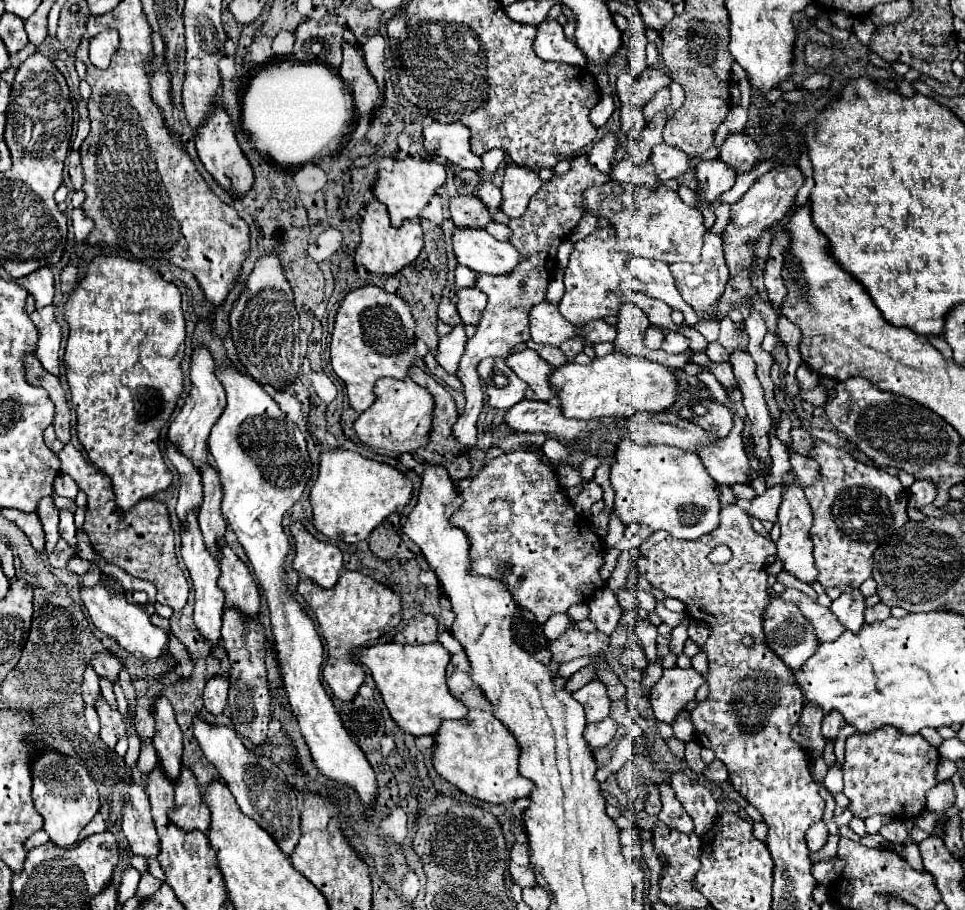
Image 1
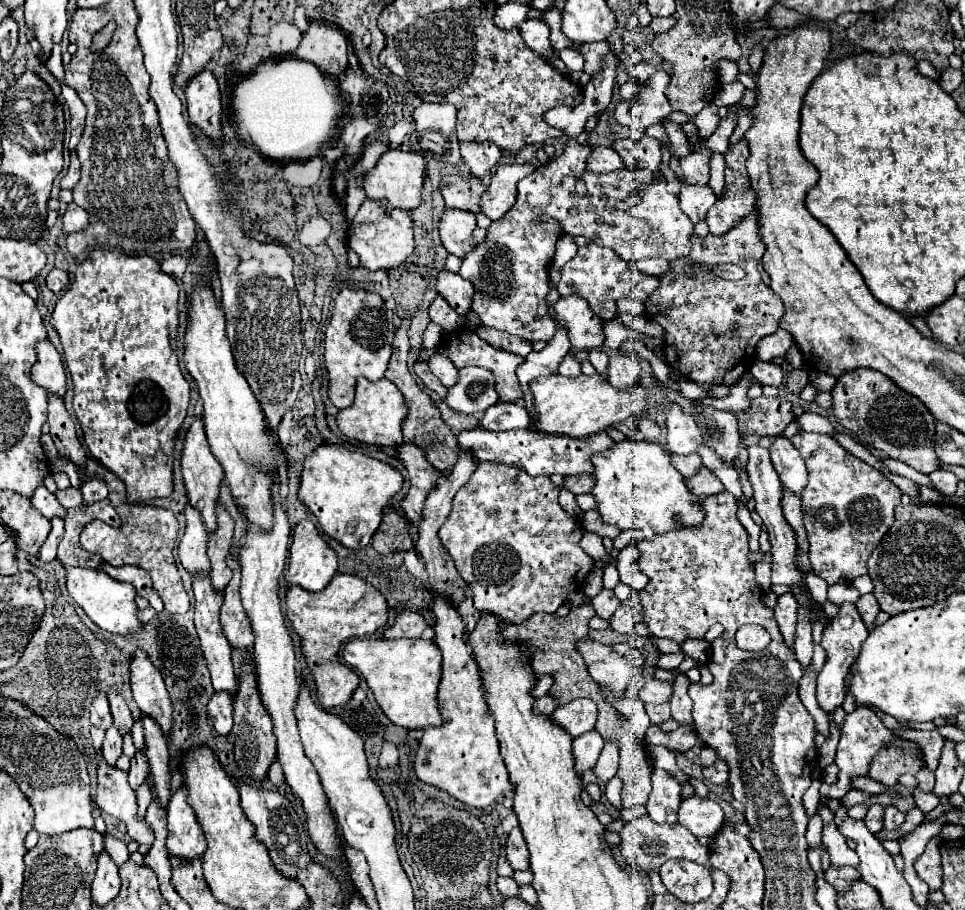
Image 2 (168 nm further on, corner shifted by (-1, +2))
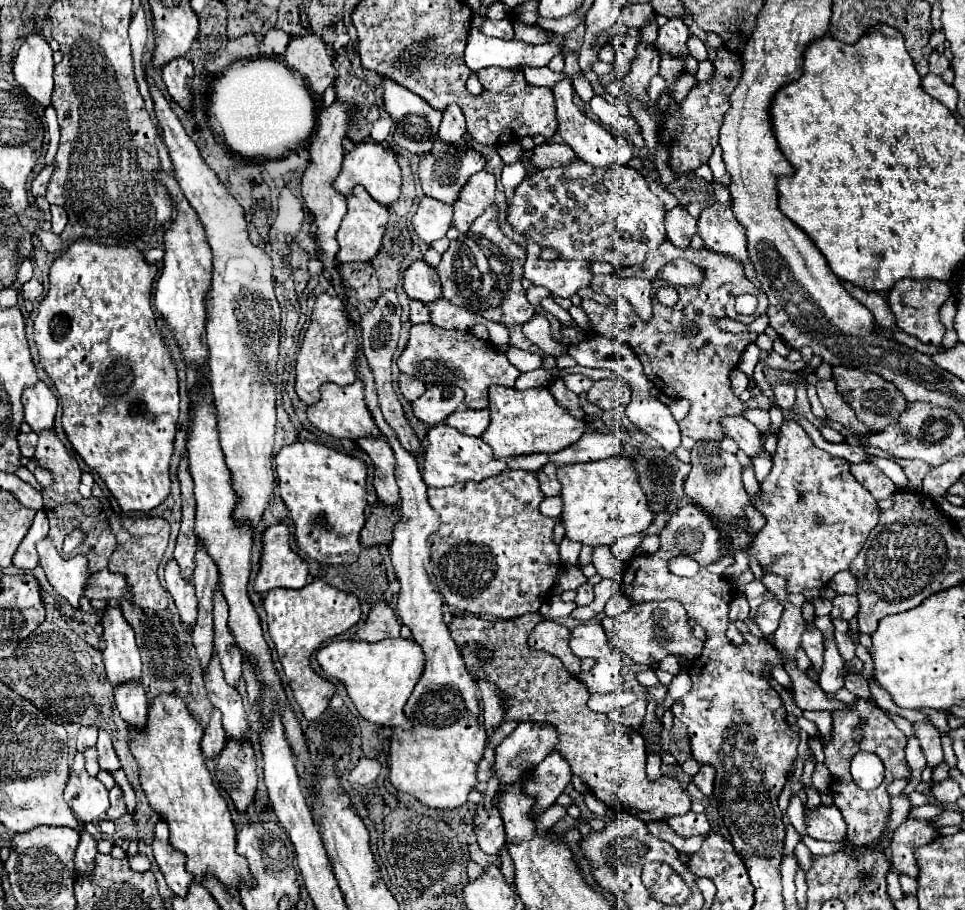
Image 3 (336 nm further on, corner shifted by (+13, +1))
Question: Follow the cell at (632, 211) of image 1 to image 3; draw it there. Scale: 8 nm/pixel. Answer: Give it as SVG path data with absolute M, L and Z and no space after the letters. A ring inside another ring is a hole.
M575 160L569 168L539 170L537 176L523 180L515 188L511 208L507 214L515 232L525 232L543 248L557 248L561 258L583 258L611 262L615 268L641 264L647 252L657 250L665 236L665 208L663 202L649 190L645 176L631 166L613 164L609 168L593 168L583 160Z

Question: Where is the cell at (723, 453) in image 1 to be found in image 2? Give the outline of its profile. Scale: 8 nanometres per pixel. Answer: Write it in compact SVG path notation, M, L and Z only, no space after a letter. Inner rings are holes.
M671 403L665 413L665 427L667 427L667 447L677 455L689 455L697 451L701 441L701 431L695 419L683 413L679 403Z

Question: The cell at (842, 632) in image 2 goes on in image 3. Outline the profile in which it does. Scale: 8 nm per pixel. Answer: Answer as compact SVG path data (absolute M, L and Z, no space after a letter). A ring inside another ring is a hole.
M831 618L831 624L833 624L833 638L835 638L835 644L837 644L837 650L844 660L852 660L855 657L855 646L851 642L849 622L845 622L841 618Z

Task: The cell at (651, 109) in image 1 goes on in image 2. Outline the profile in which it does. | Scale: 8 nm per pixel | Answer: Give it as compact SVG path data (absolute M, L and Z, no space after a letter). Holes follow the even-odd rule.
M627 51L621 53L619 61L625 63L625 69L627 69L629 77L631 77L633 81L637 81L637 83L645 83L645 81L657 71L657 69L655 69L653 65L649 65L647 61L635 61Z

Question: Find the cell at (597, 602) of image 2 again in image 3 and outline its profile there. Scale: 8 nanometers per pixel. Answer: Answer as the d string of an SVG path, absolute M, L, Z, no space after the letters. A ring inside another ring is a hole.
M585 582L583 586L577 588L577 598L575 598L577 606L587 606L593 602L593 598L595 598L595 594L593 594L593 586L589 582Z

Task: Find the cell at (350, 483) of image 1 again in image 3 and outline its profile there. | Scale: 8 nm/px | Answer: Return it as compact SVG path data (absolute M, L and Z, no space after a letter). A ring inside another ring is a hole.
M315 442L283 446L275 456L277 490L295 522L297 546L325 564L351 564L361 552L359 532L365 524L367 466L349 454Z

